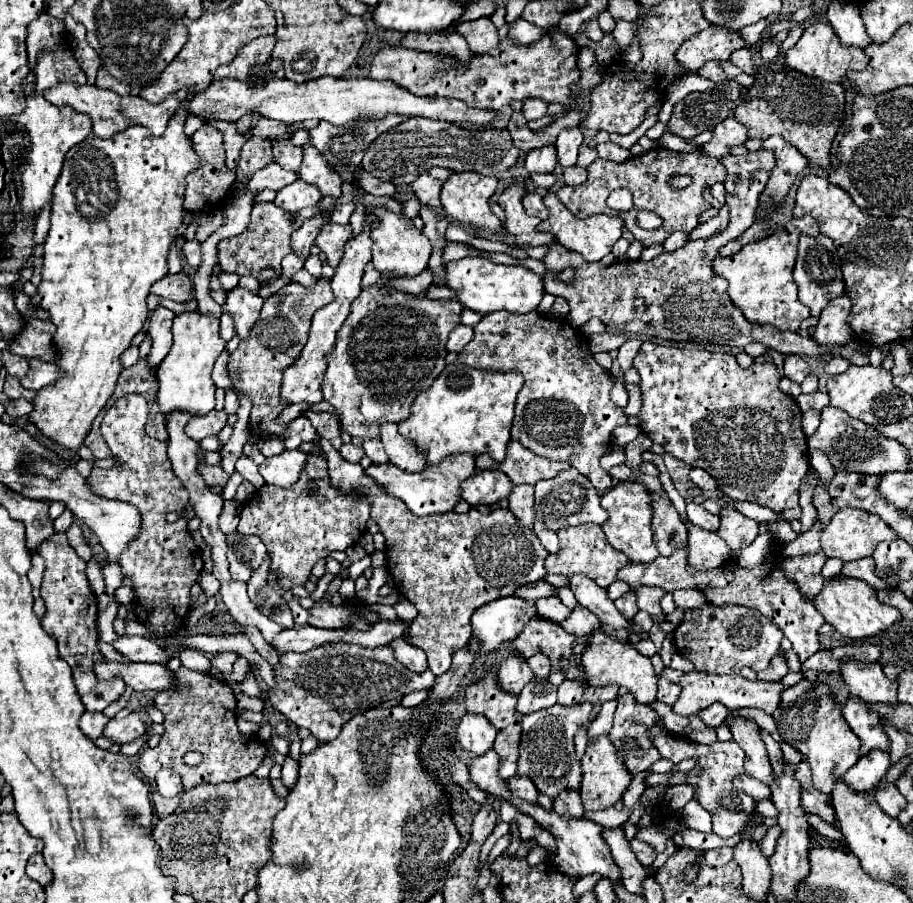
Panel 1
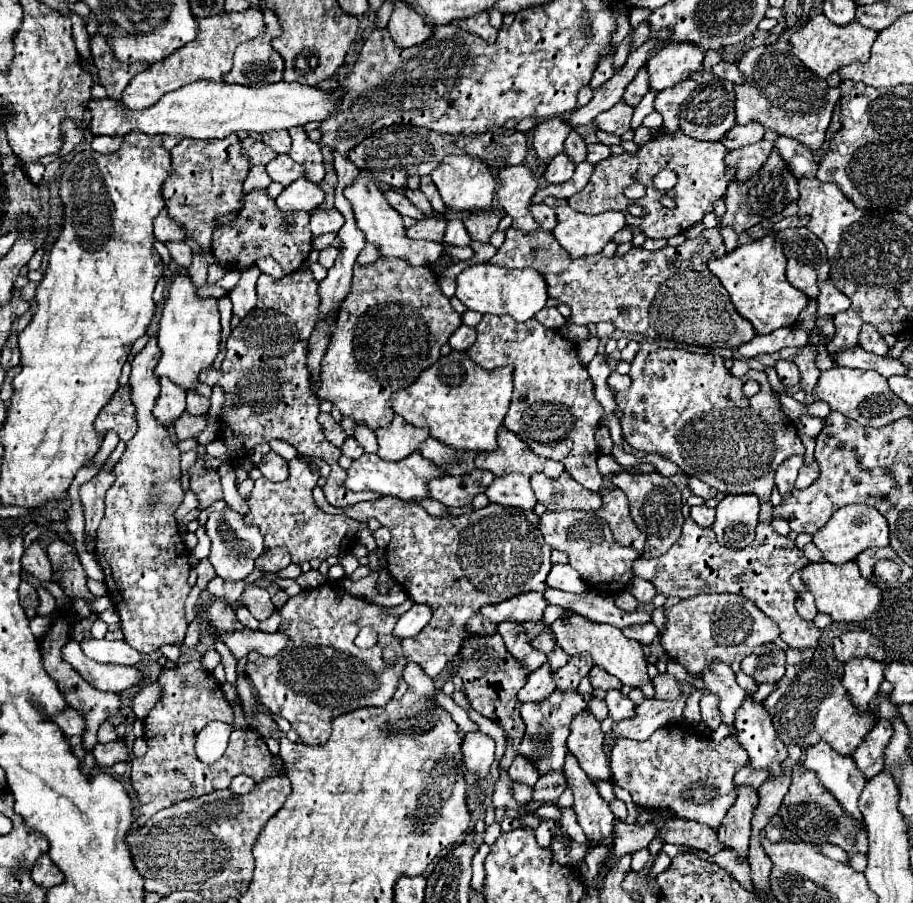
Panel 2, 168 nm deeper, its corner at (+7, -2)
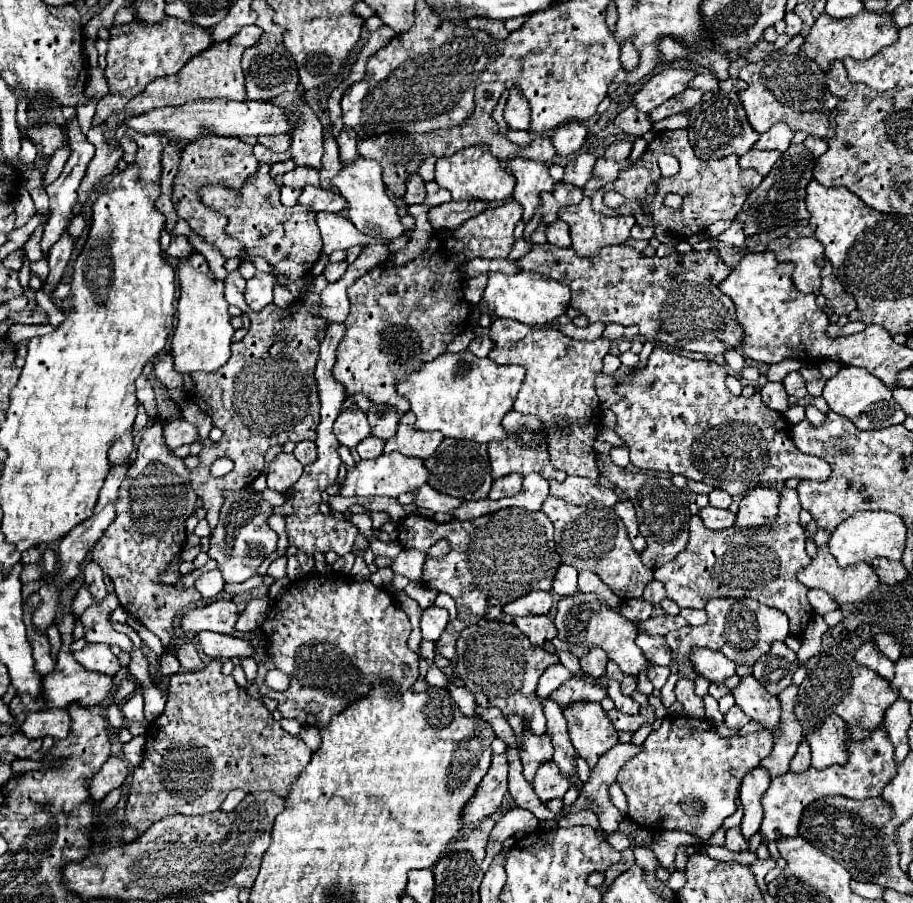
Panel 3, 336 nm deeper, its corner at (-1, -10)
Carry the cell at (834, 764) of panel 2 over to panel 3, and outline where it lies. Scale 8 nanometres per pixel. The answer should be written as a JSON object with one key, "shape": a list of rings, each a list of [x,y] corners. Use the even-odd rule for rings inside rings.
{"shape":[[[832,714],[826,718],[826,722],[806,738],[810,750],[812,750],[812,766],[816,770],[824,770],[828,766],[844,766],[848,754],[846,754],[846,724],[840,716]]]}

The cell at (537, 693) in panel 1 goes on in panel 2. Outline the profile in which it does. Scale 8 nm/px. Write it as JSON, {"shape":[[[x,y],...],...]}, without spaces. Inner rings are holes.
{"shape":[[[544,662],[538,670],[528,674],[526,684],[518,692],[520,702],[540,702],[542,698],[548,698],[554,692],[554,672],[548,662]]]}

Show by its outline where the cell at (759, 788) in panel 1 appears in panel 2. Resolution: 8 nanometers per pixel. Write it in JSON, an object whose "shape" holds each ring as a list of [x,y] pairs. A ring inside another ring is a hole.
{"shape":[[[746,764],[742,770],[738,770],[738,774],[734,776],[734,784],[736,786],[754,786],[760,788],[762,782],[766,780],[768,770],[756,770],[750,764]]]}

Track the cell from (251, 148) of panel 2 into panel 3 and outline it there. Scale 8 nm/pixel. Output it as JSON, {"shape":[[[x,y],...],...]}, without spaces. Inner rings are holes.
{"shape":[[[256,144],[254,146],[254,156],[258,158],[258,162],[260,164],[276,164],[276,162],[286,162],[286,160],[290,160],[292,156],[286,152],[286,154],[278,154],[278,152],[272,152],[272,150],[268,150],[268,148],[264,148],[262,144]]]}

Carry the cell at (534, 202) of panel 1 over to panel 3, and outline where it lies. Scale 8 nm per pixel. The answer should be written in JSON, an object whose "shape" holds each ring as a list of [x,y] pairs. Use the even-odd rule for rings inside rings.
{"shape":[[[556,220],[554,224],[550,224],[550,226],[546,228],[546,238],[548,238],[548,242],[554,244],[554,246],[568,248],[568,246],[570,246],[570,230],[568,230],[566,222]]]}

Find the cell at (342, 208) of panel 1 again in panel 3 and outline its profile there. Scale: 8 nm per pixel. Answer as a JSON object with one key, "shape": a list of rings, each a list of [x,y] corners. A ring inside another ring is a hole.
{"shape":[[[322,212],[316,214],[316,222],[324,240],[324,248],[322,248],[324,254],[332,254],[334,250],[348,250],[352,246],[364,244],[368,238],[342,214]]]}

